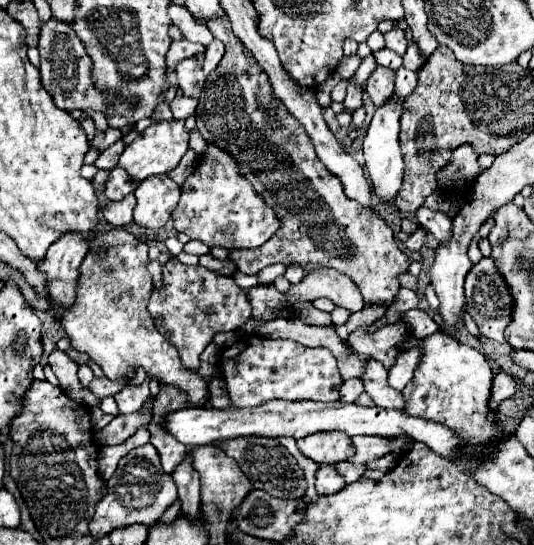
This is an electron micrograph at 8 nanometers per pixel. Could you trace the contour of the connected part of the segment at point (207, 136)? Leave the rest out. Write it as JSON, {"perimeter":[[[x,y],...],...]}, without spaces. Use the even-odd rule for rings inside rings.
{"perimeter":[[[223,18],[211,20],[207,26],[215,38],[223,40],[225,56],[207,76],[199,96],[197,130],[207,144],[217,144],[235,158],[239,174],[251,182],[253,190],[281,220],[281,228],[261,248],[253,252],[229,252],[229,258],[245,274],[257,274],[277,262],[285,266],[299,264],[305,270],[329,266],[347,274],[357,284],[365,304],[383,302],[389,306],[401,288],[397,276],[407,272],[411,264],[397,248],[391,228],[375,212],[345,196],[341,180],[323,166],[305,128],[275,98],[269,76],[247,54],[247,48],[233,34],[231,22]],[[269,118],[279,120],[281,128],[273,128]]]}

